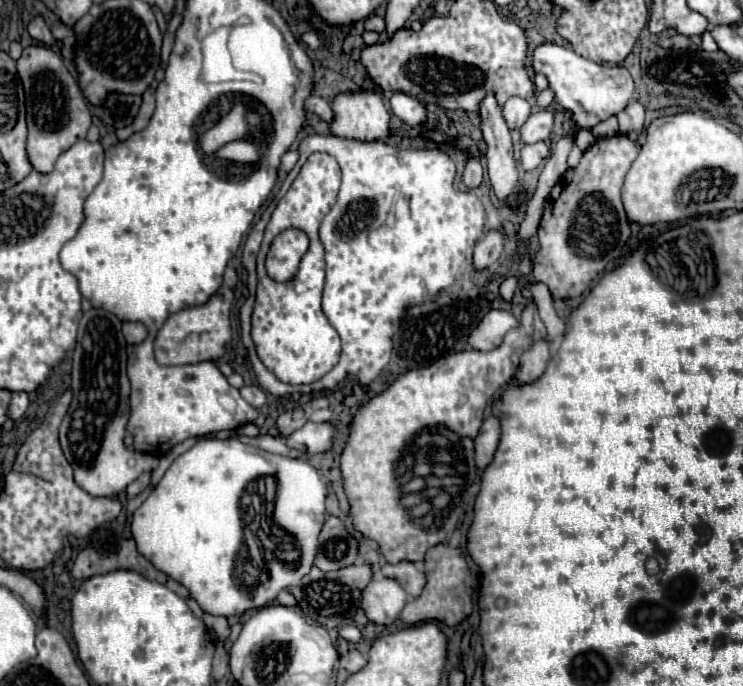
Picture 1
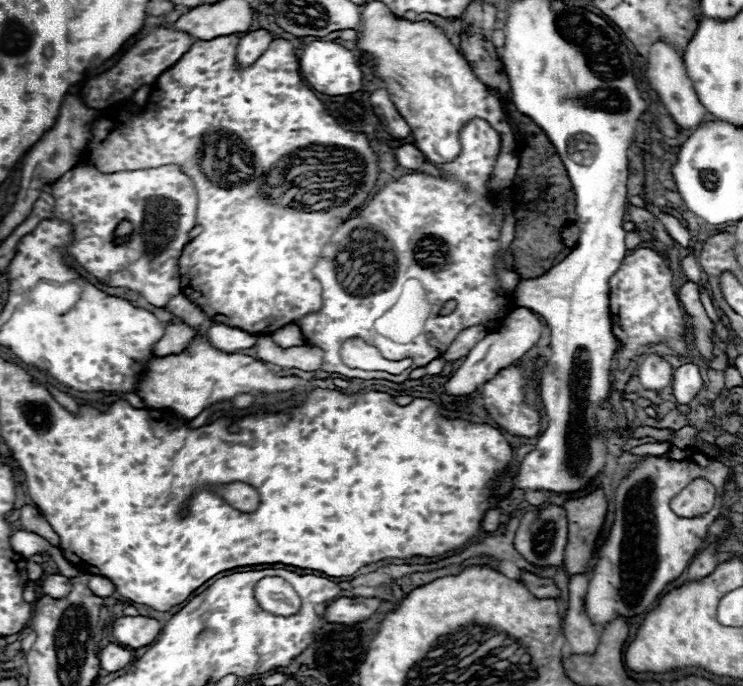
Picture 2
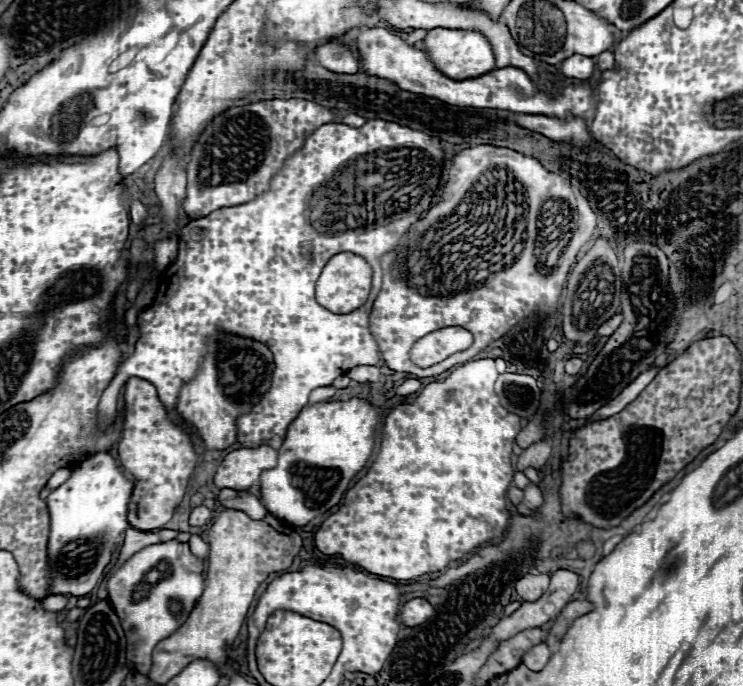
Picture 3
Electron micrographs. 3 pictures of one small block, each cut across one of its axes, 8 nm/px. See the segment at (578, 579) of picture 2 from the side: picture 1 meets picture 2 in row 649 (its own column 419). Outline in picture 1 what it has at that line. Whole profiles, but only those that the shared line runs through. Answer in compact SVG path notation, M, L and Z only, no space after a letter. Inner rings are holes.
M398 562L398 564L384 564L382 566L384 576L400 582L400 586L404 586L404 590L416 598L422 594L424 586L426 586L426 576L424 572L412 564L412 562Z

